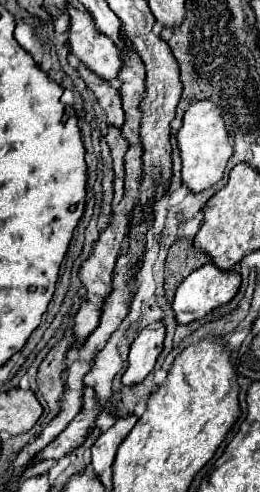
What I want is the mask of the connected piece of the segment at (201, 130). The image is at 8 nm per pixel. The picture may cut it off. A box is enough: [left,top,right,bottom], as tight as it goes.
[177,101,233,195]

